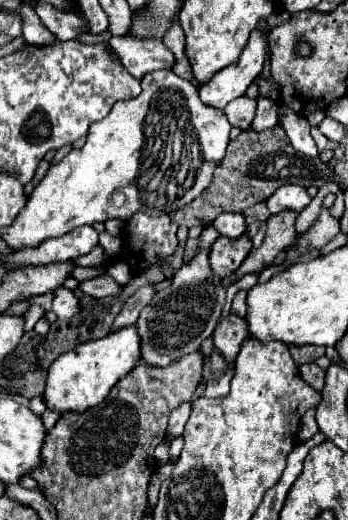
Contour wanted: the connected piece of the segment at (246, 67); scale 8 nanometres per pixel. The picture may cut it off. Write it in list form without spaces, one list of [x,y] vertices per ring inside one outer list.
[[[265,26],[263,30],[255,28],[239,60],[215,72],[213,78],[207,80],[205,84],[199,84],[199,96],[205,104],[223,110],[231,100],[245,94],[249,84],[261,74],[265,66],[269,52],[269,34],[271,34],[269,26]]]

